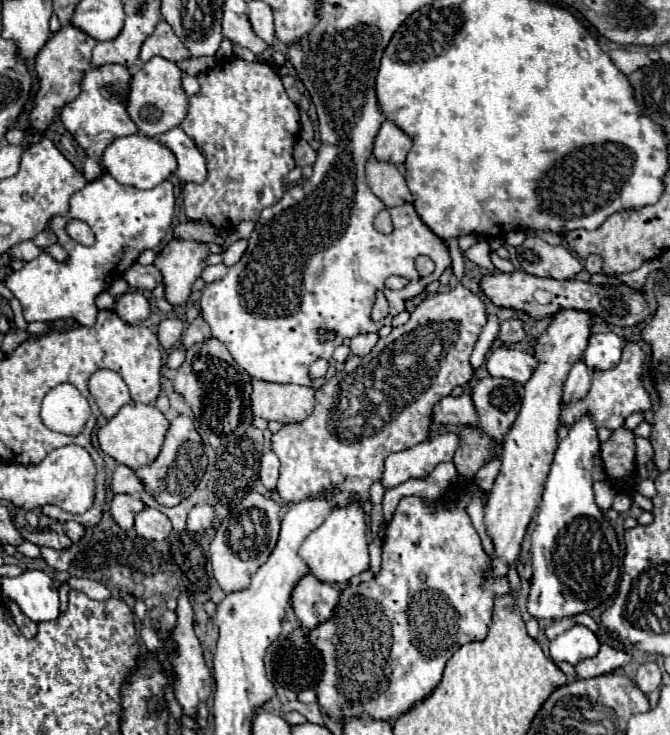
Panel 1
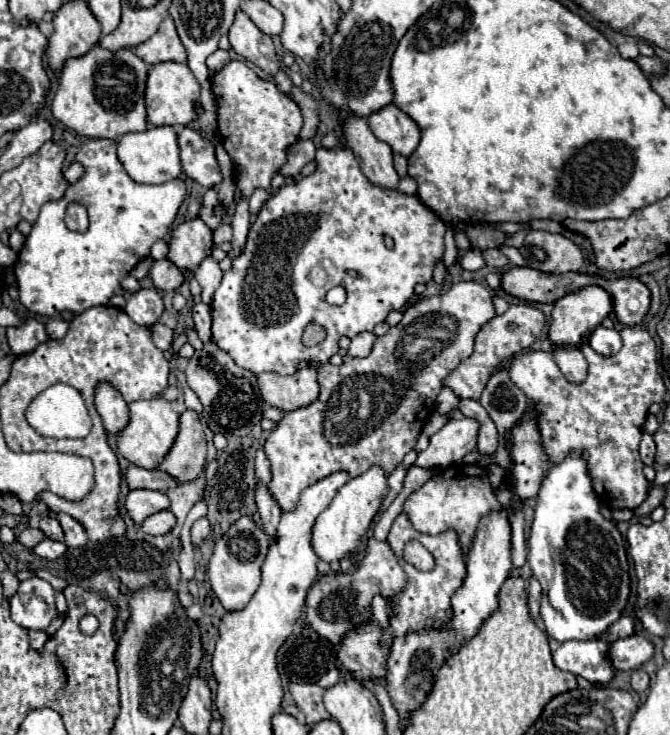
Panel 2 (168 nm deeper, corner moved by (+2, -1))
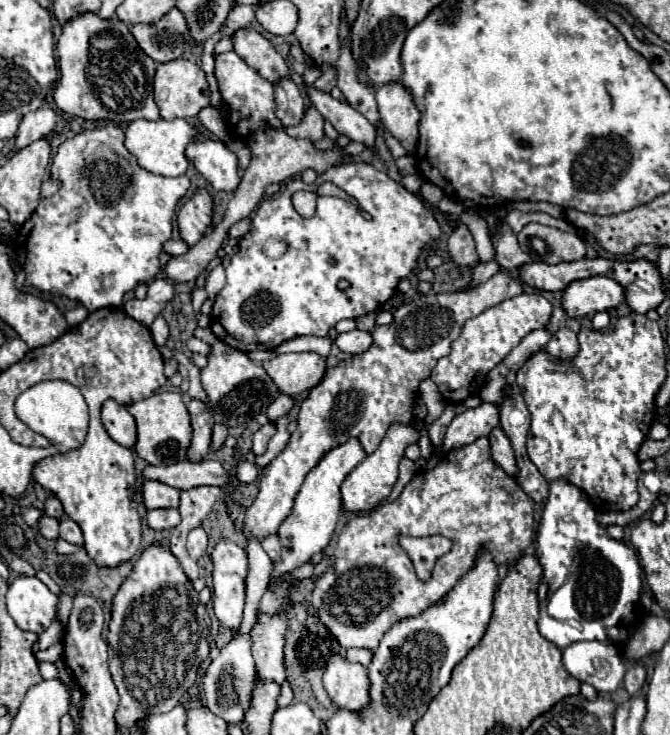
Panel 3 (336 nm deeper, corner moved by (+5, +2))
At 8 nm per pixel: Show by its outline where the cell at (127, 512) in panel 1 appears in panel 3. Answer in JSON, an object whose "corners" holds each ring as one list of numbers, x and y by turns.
{"corners":[[147,481,143,485,143,501,147,509,179,507,179,489,169,487,161,481]]}

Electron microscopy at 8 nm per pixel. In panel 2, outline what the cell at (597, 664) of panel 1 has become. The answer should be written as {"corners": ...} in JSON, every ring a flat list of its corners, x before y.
{"corners":[[630,636,624,640,614,640,608,644,608,658,614,670,636,670,646,660,652,658,654,646,646,638]]}

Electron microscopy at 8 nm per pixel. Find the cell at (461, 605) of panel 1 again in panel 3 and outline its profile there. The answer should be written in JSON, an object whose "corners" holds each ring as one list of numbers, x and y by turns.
{"corners":[[441,535,423,537,423,539,401,537,401,547,407,551,409,559,413,561,419,579,427,581,431,577,431,571,433,571,437,559,441,555,449,553,451,541,447,537,441,537]]}

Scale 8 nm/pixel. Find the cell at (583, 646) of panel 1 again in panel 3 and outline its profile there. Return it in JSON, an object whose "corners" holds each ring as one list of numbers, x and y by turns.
{"corners":[[599,641,573,643,563,649,563,663,569,675,581,683,593,685,599,693,613,693,625,675,617,647]]}

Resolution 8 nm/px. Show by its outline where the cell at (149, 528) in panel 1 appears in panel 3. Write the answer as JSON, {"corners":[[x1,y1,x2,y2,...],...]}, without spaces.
{"corners":[[151,509,147,513,147,523,155,531,173,529,181,523,181,515,179,515,177,509]]}

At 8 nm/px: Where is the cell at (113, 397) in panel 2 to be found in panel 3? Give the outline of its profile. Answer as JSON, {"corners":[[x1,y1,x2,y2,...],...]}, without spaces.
{"corners":[[109,399,105,405,103,405,103,411,101,411,101,419,103,419,103,425,107,429,107,433,123,447,127,449,133,449,135,447,135,439,137,439,137,425,135,425,135,419,133,415,127,411,125,405]]}

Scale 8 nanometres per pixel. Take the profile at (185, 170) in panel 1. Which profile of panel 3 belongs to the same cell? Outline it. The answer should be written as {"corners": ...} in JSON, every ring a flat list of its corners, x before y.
{"corners":[[193,141,187,147,187,157,195,163,197,171,221,191,235,191,241,183,241,169,237,155,221,141]]}

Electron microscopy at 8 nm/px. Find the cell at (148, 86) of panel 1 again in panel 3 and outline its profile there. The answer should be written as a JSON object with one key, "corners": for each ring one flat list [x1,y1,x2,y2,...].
{"corners":[[185,59,161,63,155,73,153,91,155,91,155,103,163,119,177,119,177,117,195,119,203,107,211,105,211,91,203,69,197,63]]}

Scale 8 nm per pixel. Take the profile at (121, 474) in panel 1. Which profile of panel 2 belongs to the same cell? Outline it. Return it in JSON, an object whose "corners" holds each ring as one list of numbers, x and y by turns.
{"corners":[[128,466,126,474,124,474,124,480,126,480,130,490,138,490,138,488,144,488,144,490,168,490,168,488,176,486,176,482,168,474,164,474,160,470,138,468,138,466]]}

